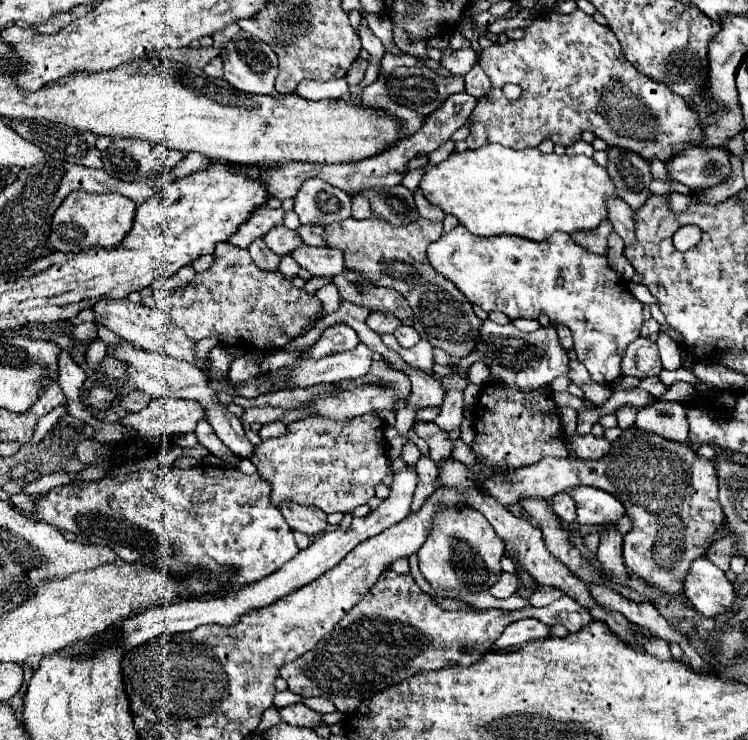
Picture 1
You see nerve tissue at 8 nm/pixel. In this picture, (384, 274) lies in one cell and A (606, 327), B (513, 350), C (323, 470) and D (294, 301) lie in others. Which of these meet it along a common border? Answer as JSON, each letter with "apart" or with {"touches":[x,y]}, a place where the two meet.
{"A":{"touches":[443,276]},"B":{"touches":[477,336]},"C":"apart","D":"apart"}

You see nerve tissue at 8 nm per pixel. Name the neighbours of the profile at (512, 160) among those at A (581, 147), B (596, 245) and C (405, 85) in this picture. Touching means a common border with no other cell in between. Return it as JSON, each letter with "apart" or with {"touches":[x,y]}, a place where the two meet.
{"A":{"touches":[579,154]},"B":{"touches":[590,231]},"C":"apart"}

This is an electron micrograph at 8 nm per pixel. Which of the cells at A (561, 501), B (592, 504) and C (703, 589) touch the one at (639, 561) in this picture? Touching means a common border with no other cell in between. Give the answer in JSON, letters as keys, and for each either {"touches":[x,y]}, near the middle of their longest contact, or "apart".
{"A":{"touches":[558,493]},"B":{"touches":[605,491]},"C":{"touches":[687,574]}}

